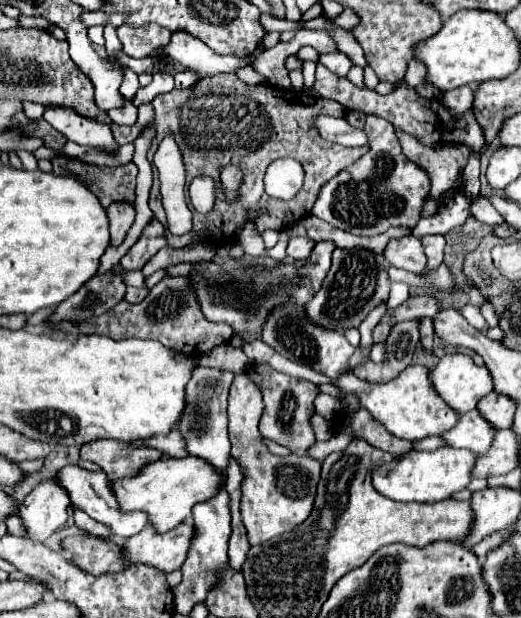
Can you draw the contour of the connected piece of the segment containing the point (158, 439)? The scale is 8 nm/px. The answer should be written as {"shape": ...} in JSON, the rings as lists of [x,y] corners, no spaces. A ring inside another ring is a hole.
{"shape":[[[172,428],[172,432],[168,436],[152,436],[144,444],[152,446],[152,448],[158,448],[158,450],[164,450],[166,458],[186,456],[186,442],[184,442],[178,428]]]}

